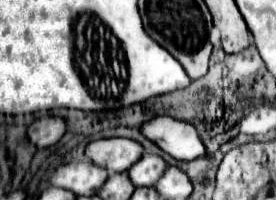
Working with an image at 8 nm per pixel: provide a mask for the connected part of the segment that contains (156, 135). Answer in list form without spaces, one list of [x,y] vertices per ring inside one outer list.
[[[168,115],[152,117],[152,121],[140,125],[140,133],[154,141],[162,151],[172,155],[174,159],[192,161],[196,157],[206,155],[198,131],[186,121],[176,121]]]

